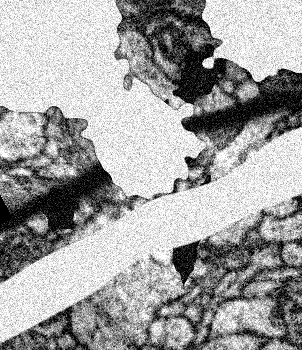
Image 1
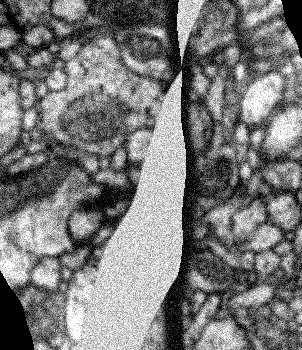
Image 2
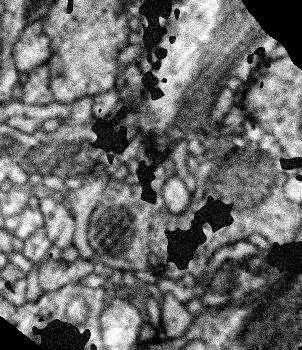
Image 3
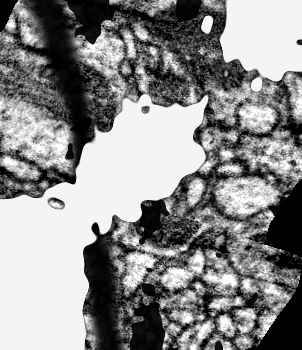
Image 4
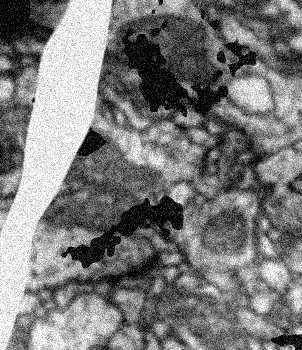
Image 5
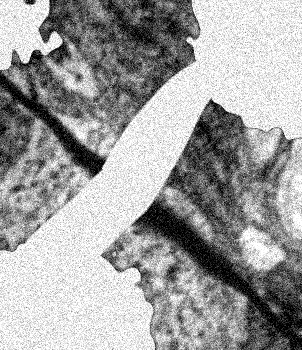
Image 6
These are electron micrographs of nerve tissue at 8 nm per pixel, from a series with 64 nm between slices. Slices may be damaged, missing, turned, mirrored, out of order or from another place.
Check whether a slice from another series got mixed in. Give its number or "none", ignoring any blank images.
6

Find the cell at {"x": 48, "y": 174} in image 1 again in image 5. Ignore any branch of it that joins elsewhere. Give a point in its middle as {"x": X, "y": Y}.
{"x": 10, "y": 182}

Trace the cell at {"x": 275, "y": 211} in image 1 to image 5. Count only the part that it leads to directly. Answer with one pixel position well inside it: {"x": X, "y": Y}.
{"x": 273, "y": 272}

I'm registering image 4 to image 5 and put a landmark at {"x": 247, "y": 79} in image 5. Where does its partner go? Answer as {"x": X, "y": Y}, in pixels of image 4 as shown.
{"x": 268, "y": 107}

